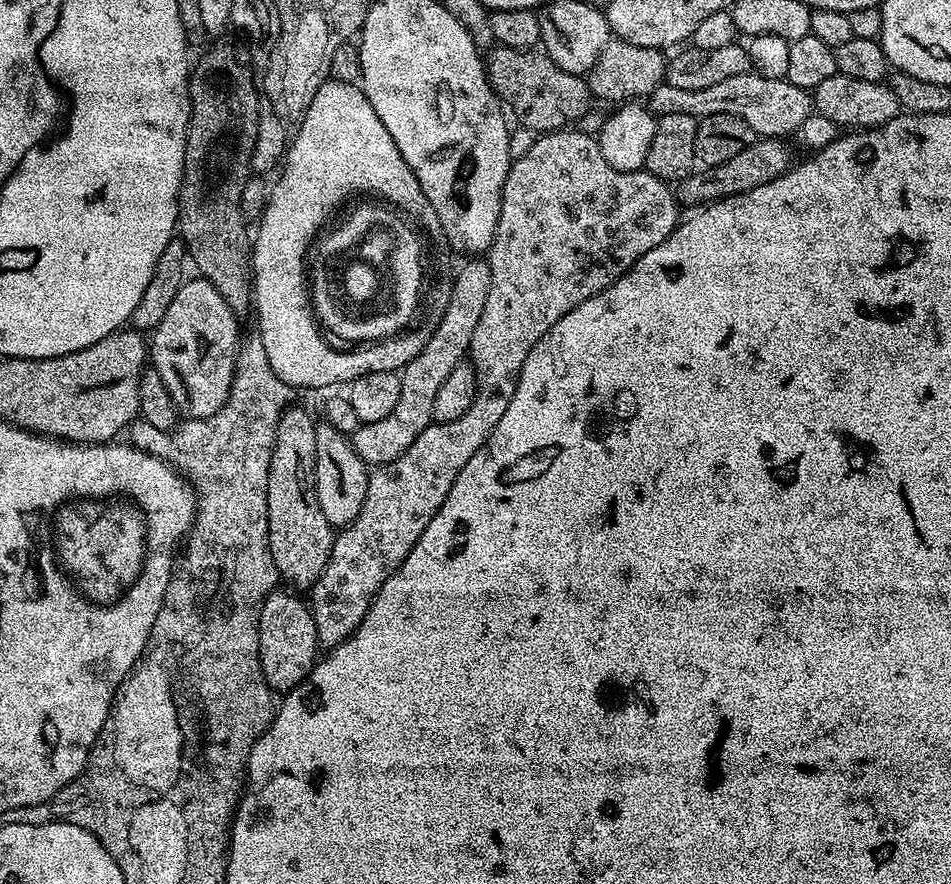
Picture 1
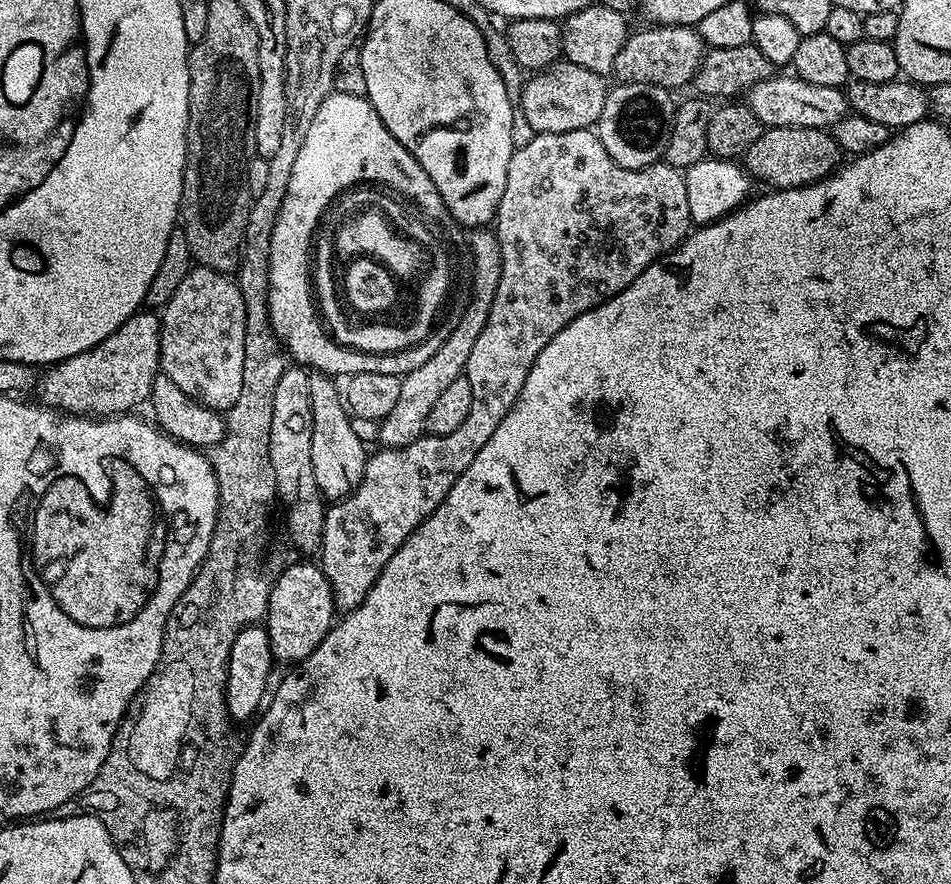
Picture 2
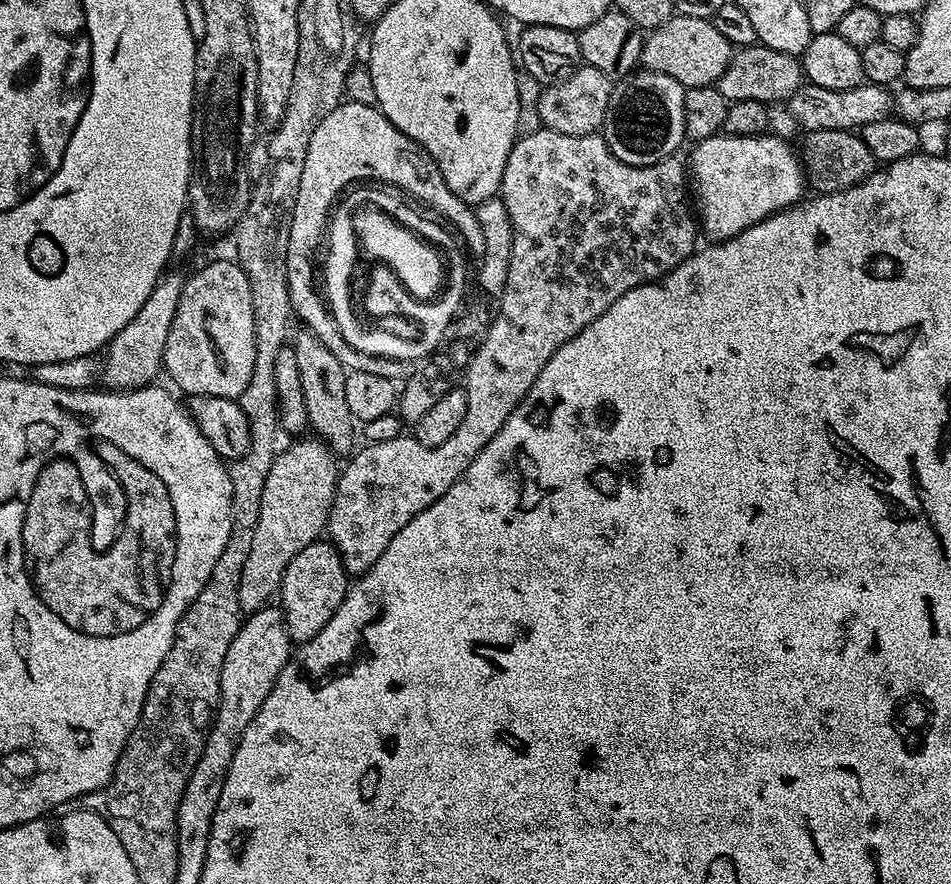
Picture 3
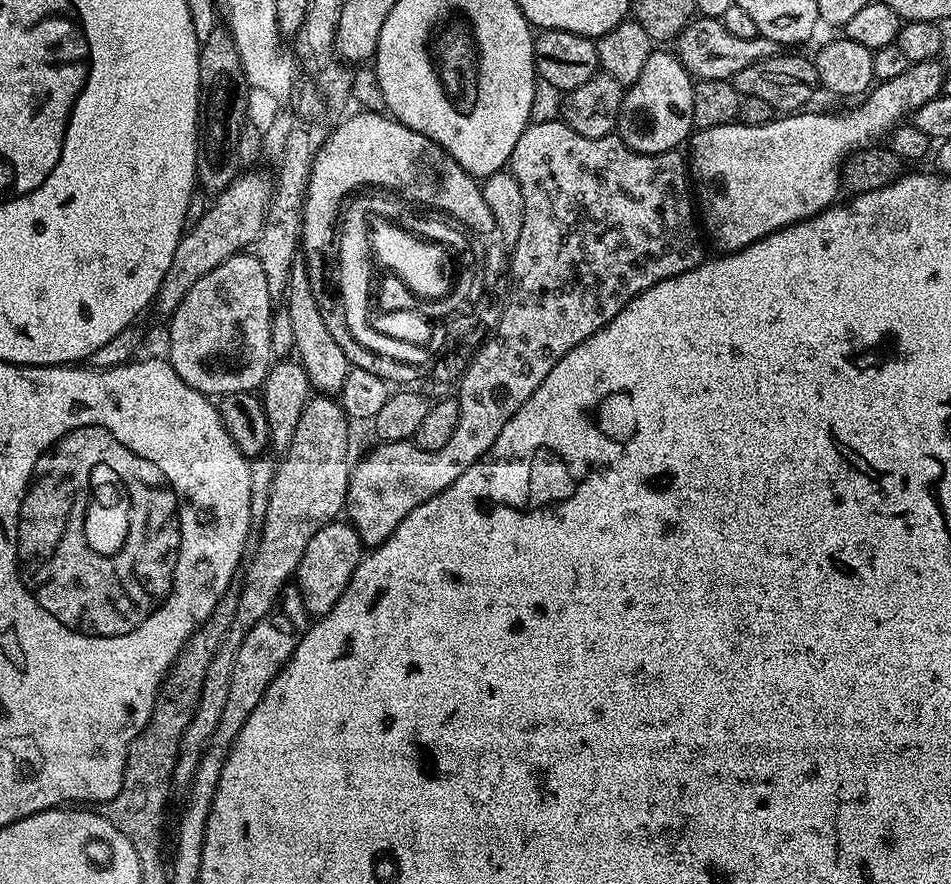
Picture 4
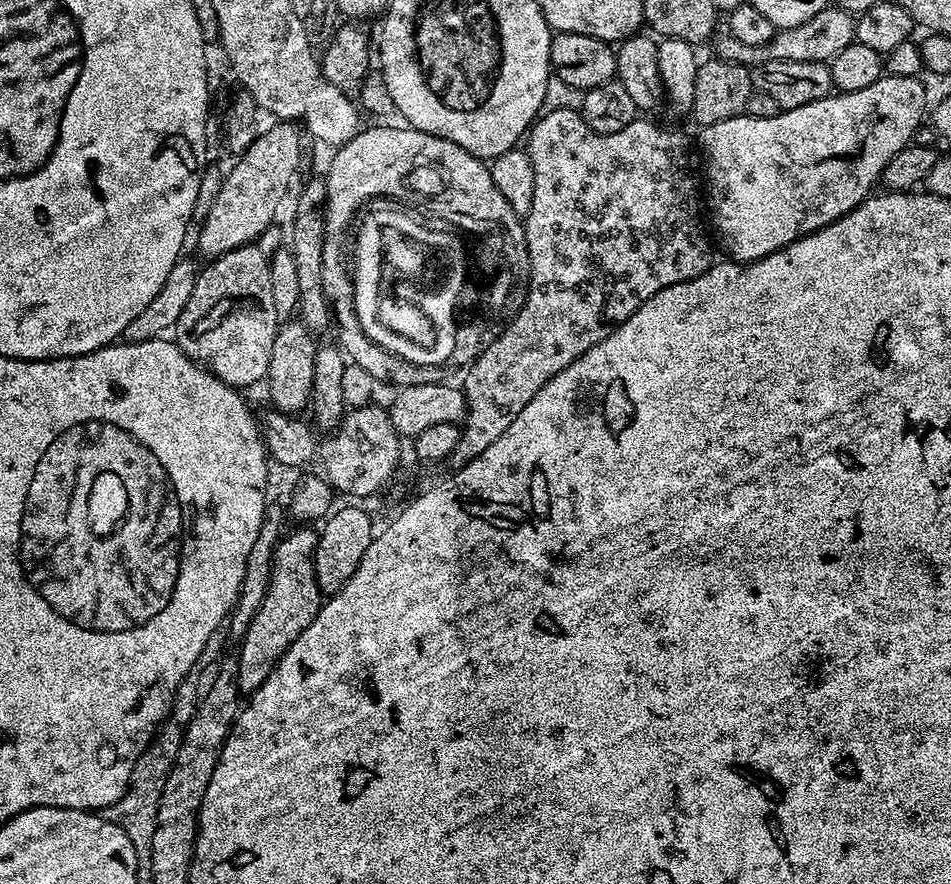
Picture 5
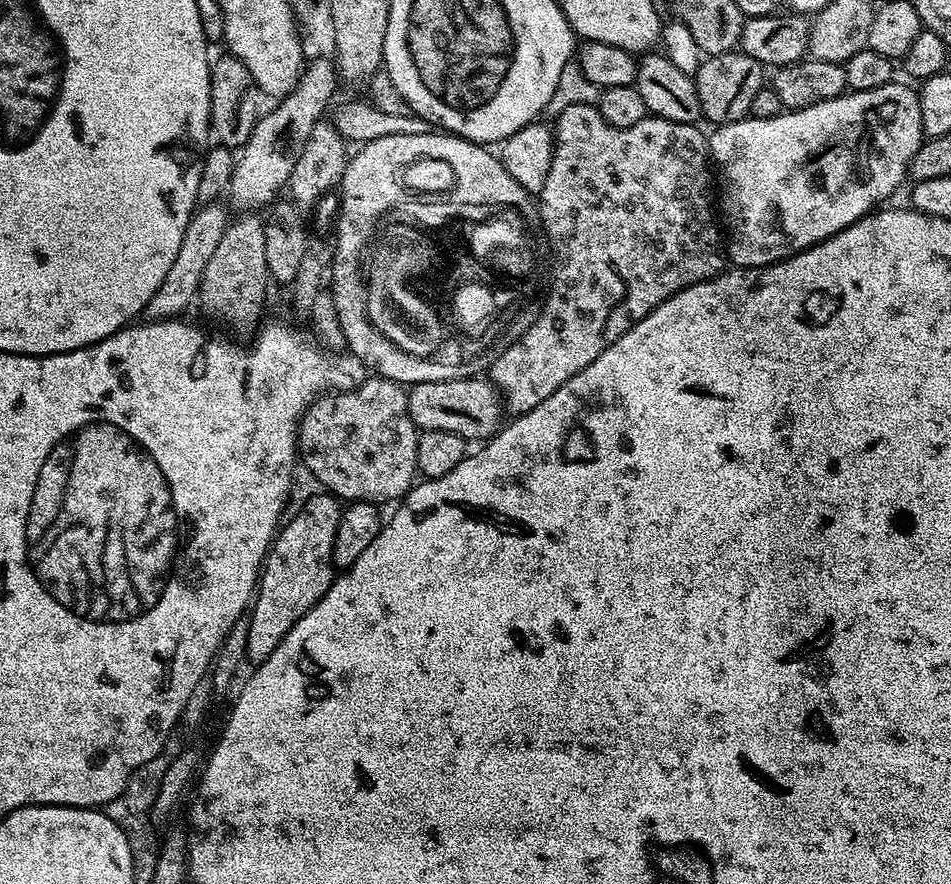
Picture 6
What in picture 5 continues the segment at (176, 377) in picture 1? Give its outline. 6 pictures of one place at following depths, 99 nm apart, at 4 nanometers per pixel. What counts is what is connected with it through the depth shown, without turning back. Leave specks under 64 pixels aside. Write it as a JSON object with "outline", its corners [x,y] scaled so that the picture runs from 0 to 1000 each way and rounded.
{"outline":[[[268,275],[226,291],[209,304],[204,333],[183,372],[183,387],[201,407],[244,439],[258,441],[279,429],[292,363],[284,328],[283,291]]]}

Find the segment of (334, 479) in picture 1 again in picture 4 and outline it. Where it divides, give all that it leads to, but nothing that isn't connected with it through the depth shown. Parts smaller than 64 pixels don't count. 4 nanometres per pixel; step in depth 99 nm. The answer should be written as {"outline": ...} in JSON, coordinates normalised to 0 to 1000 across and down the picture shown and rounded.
{"outline":[[[315,292],[307,298],[305,319],[301,331],[301,347],[305,355],[305,364],[309,364],[309,387],[311,388],[309,398],[313,404],[313,411],[324,424],[327,438],[336,446],[361,445],[362,432],[366,428],[368,413],[364,400],[360,400],[355,387],[351,387],[351,381],[347,379],[343,364],[339,364],[339,355],[334,351],[330,328],[326,328],[324,304],[321,303],[320,295]]]}

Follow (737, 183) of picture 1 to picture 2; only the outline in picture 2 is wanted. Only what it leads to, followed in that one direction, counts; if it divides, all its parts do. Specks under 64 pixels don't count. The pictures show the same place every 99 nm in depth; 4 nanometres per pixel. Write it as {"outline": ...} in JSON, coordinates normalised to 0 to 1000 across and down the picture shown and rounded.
{"outline":[[[804,144],[797,161],[782,172],[780,184],[788,199],[808,208],[803,210],[809,214],[842,213],[874,199],[885,184],[885,169],[874,148],[865,145]]]}

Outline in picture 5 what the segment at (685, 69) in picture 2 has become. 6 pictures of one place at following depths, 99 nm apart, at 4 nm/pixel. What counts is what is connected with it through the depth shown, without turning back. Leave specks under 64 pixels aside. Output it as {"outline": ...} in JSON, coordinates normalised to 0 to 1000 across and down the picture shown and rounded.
{"outline":[[[872,7],[864,10],[856,20],[843,25],[843,29],[822,32],[808,50],[801,52],[784,52],[776,48],[771,41],[762,40],[761,51],[755,59],[756,67],[770,68],[773,72],[794,75],[803,72],[807,68],[821,68],[822,70],[874,70],[878,63],[885,61],[890,52],[898,49],[900,43],[900,18],[887,9]]]}

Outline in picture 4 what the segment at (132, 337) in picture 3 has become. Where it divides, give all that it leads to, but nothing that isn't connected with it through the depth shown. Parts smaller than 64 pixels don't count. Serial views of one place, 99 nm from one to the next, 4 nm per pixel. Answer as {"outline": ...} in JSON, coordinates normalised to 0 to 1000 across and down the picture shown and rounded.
{"outline":[[[261,192],[249,199],[248,204],[220,230],[217,242],[206,250],[190,267],[183,283],[183,292],[179,292],[179,305],[175,305],[175,314],[170,314],[168,334],[162,340],[162,348],[174,355],[184,353],[193,334],[221,305],[233,301],[238,292],[253,288],[268,277],[269,269],[282,241],[282,230],[286,223],[287,200],[273,192]]]}

